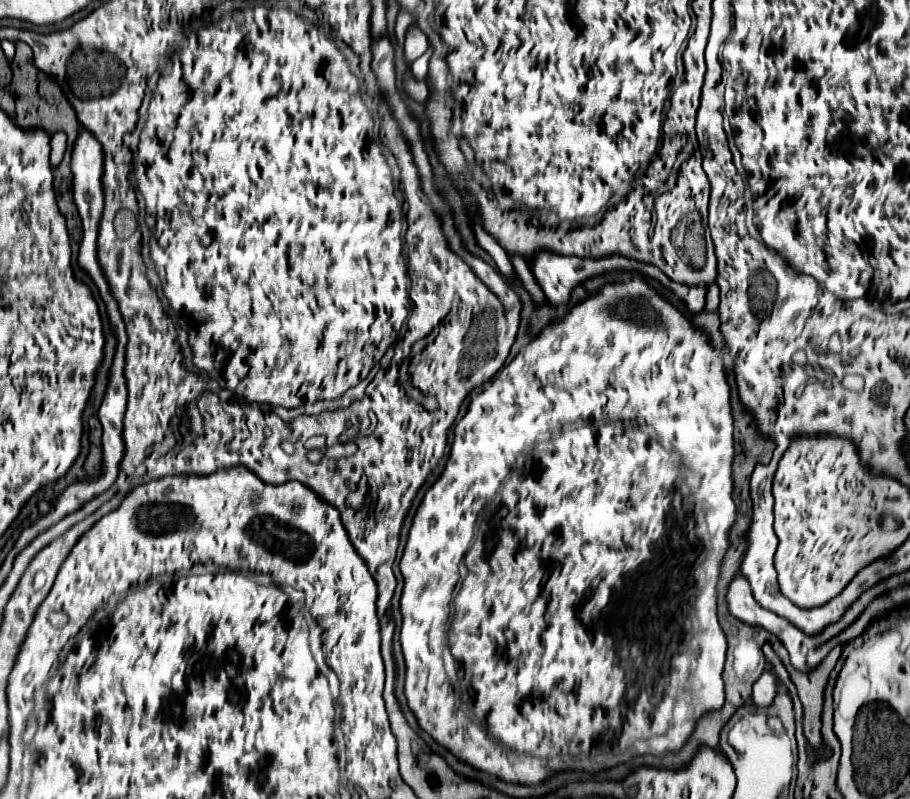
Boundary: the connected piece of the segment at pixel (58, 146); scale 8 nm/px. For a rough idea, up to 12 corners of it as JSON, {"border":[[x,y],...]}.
{"border":[[61,131],[51,136],[50,164],[56,168],[64,157],[67,135]]}

